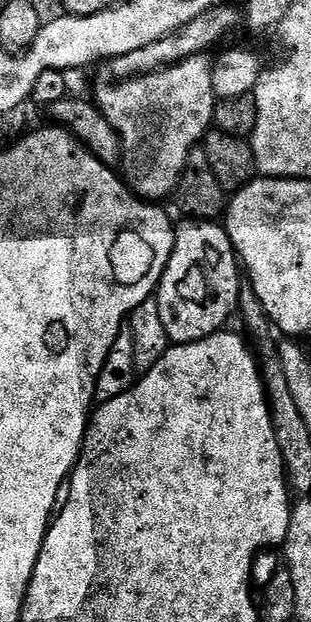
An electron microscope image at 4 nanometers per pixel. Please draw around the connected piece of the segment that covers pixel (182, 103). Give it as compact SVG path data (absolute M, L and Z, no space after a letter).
M197 54L194 58L185 58L173 66L142 74L140 78L126 78L114 81L114 86L101 86L97 90L95 105L106 117L110 126L118 133L122 143L123 174L126 183L134 194L142 200L161 200L174 193L177 183L185 173L194 153L193 145L200 143L213 126L213 111L219 101L213 93L212 57Z

